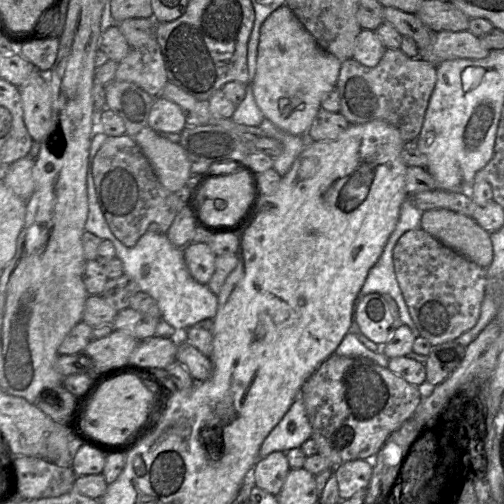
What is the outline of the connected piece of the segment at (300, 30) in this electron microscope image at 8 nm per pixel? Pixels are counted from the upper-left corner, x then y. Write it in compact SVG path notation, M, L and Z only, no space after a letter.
M287 5L263 22L257 53L257 70L251 87L264 117L283 131L305 135L321 108L324 96L336 88L341 61L325 52Z

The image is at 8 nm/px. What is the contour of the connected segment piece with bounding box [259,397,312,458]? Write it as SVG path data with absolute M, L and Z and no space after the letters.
M297 397L281 421L263 441L259 458L264 458L272 452L287 452L290 449L300 448L311 437L312 428L304 401L301 397Z

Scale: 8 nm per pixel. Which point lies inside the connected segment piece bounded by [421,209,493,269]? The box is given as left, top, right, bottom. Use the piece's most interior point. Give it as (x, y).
(462, 233)

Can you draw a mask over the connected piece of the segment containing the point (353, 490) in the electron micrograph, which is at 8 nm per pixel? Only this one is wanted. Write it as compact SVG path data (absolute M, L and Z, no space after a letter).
M359 459L345 462L335 468L341 500L347 500L362 489L366 489L372 477L371 460Z

